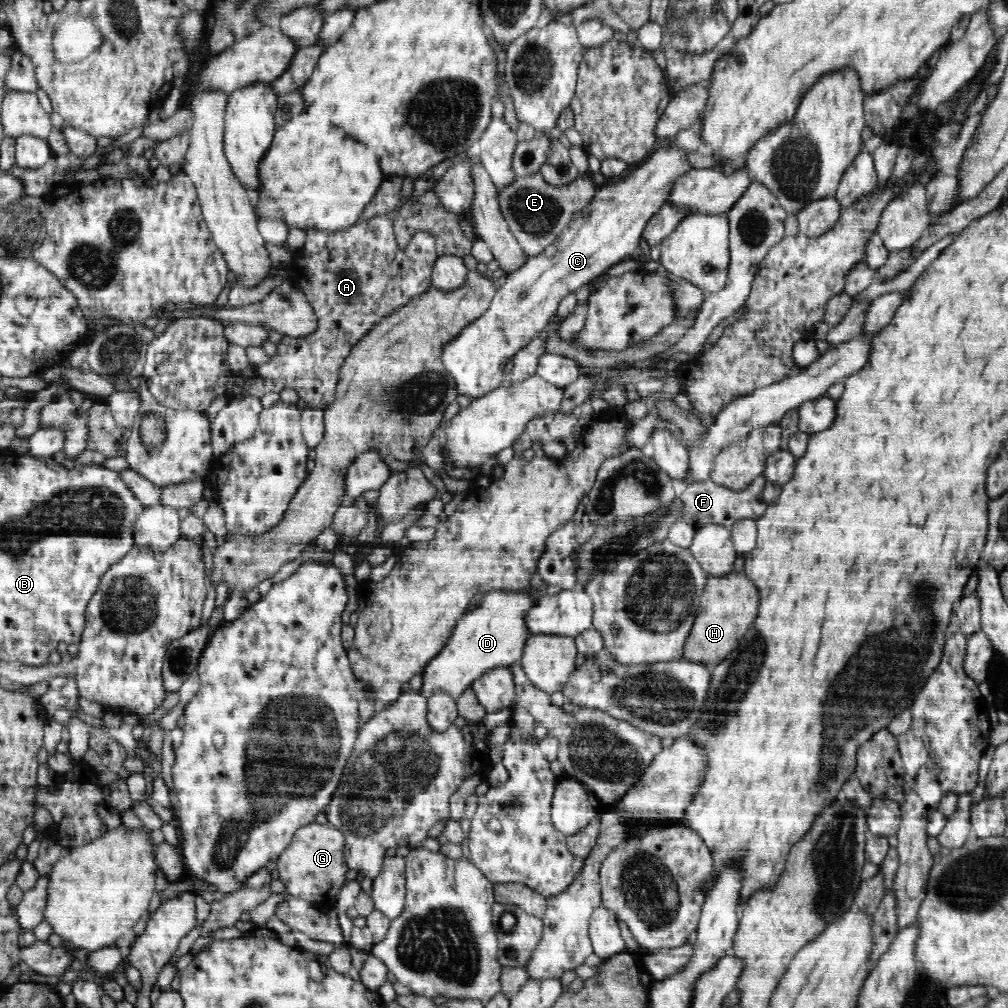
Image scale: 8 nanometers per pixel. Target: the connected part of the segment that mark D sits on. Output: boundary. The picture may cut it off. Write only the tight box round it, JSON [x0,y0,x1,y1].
[418,589,537,700]

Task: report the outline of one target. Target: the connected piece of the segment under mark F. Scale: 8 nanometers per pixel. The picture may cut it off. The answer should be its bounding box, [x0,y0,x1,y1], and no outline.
[680,474,767,529]

